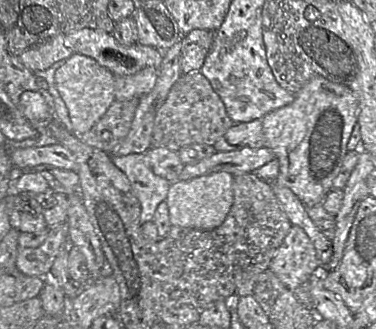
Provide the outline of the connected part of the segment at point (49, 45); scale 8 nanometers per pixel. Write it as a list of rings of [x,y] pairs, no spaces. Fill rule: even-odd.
[[[57,34],[25,50],[19,55],[19,59],[29,70],[40,71],[50,68],[60,60],[68,59],[73,54],[65,45],[65,34]]]

